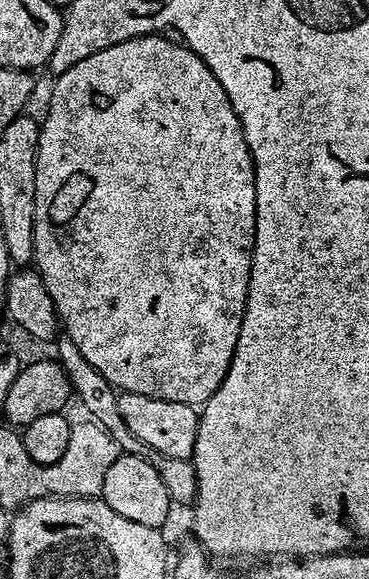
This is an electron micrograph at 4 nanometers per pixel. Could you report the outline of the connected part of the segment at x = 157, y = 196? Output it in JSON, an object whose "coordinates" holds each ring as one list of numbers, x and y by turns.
{"coordinates":[[167,35,131,37,128,41,113,43,113,47,105,47,105,51,97,51,93,55,89,55,89,59,81,59,81,63,73,63,73,67,69,67,69,71,58,74,54,78,55,86,51,89,51,102,47,105,47,118,42,118,39,127,37,203,35,204,35,222,33,223,33,247,35,248,33,265,39,270,41,279,45,283,45,291,49,291,49,299,53,299,53,307,57,311,62,328,65,330,65,336,77,345,77,350,81,351,85,359,116,390,199,407,213,396,217,387,221,387,221,383,229,371,229,363,233,359,233,351,237,347,237,339,241,331,243,312,247,306,247,288,251,278,251,253,255,250,255,164,251,161,251,152,245,143,241,123,229,103,229,95,225,95,225,87,221,87,221,83,217,83,213,71,209,71,209,67,194,51,187,48,186,44,180,43,178,40,175,41,170,41]]}

